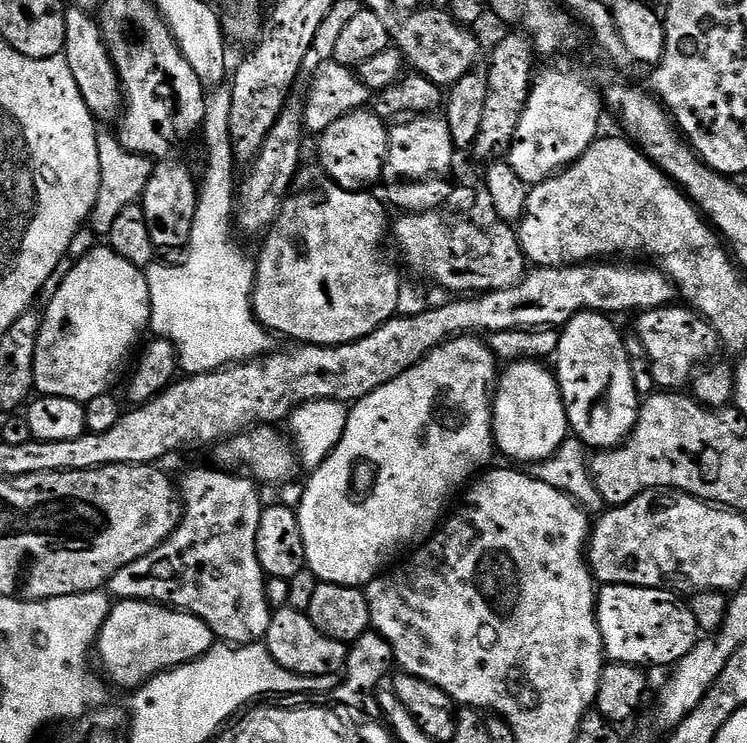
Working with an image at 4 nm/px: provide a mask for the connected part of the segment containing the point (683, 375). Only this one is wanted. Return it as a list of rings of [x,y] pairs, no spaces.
[[[687,306],[676,307],[651,308],[649,312],[640,312],[634,320],[636,336],[652,363],[652,376],[657,384],[655,387],[660,390],[683,389],[683,384],[685,387],[701,367],[699,364],[721,347],[719,336],[700,313]]]

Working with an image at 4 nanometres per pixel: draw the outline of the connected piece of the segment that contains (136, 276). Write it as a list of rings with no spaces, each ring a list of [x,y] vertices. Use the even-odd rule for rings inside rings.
[[[110,246],[103,247],[93,247],[92,251],[79,257],[73,263],[76,265],[65,274],[64,281],[57,286],[48,309],[43,309],[40,337],[34,354],[37,381],[48,380],[47,395],[70,398],[82,405],[105,395],[111,389],[108,387],[115,382],[120,367],[128,360],[128,355],[130,360],[134,349],[141,343],[140,335],[143,334],[144,328],[146,332],[152,319],[147,275],[130,262],[126,262],[126,258],[119,256]]]

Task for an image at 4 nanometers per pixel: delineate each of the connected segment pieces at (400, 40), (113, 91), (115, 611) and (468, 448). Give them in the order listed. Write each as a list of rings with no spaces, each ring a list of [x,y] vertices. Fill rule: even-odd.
[[[421,7],[399,17],[400,21],[390,28],[390,40],[396,51],[404,55],[407,67],[413,73],[425,76],[430,82],[451,86],[477,67],[480,44],[471,27],[459,24],[451,11]]]
[[[69,7],[64,13],[64,18],[66,22],[66,38],[64,39],[64,51],[62,54],[70,66],[70,74],[74,74],[74,82],[78,82],[78,90],[82,90],[82,98],[97,121],[104,122],[104,120],[112,119],[112,121],[115,121],[122,112],[122,89],[116,68],[112,65],[108,48],[105,46],[104,39],[100,33],[97,17],[92,12],[83,12],[81,8]]]
[[[122,600],[111,605],[109,616],[101,627],[94,652],[97,657],[100,655],[100,664],[104,667],[103,675],[117,689],[141,688],[159,672],[181,668],[183,664],[204,656],[212,649],[214,643],[212,628],[199,622],[188,622],[192,624],[182,625],[181,636],[176,636],[173,640],[128,640],[131,636],[147,630],[148,616],[165,616],[168,620],[176,620],[181,619],[182,613],[178,608],[170,608],[166,604],[154,604],[151,600]]]
[[[411,368],[406,370],[406,374],[386,382],[386,386],[378,386],[378,390],[366,394],[351,405],[346,430],[338,446],[326,458],[326,462],[322,462],[322,466],[315,468],[309,475],[312,477],[309,478],[308,485],[300,496],[300,504],[298,503],[296,508],[296,517],[302,530],[306,568],[307,571],[313,572],[317,581],[326,584],[345,584],[351,588],[367,586],[375,576],[381,575],[397,559],[395,556],[399,552],[407,553],[413,546],[431,537],[445,515],[444,507],[447,506],[448,499],[456,491],[459,493],[477,473],[489,467],[488,459],[491,458],[492,452],[494,453],[492,402],[497,383],[498,368],[452,368],[452,372],[415,372]]]

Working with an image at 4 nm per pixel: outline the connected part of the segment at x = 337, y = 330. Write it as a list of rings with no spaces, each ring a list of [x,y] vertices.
[[[319,166],[301,167],[296,173],[296,180],[292,183],[292,191],[284,199],[284,204],[280,208],[280,215],[276,218],[276,223],[272,225],[270,231],[263,237],[264,249],[260,252],[260,260],[255,261],[256,283],[252,290],[252,311],[255,312],[257,320],[268,329],[269,333],[277,334],[281,332],[284,336],[296,340],[301,345],[319,344],[321,346],[335,346],[337,344],[349,344],[355,340],[361,340],[366,334],[370,334],[381,323],[389,319],[390,311],[388,307],[395,305],[398,300],[398,279],[396,272],[388,265],[388,260],[384,257],[384,235],[389,235],[390,220],[388,224],[388,212],[385,201],[376,196],[371,196],[368,190],[353,190],[343,188],[341,184],[335,184],[329,178],[328,173]]]

